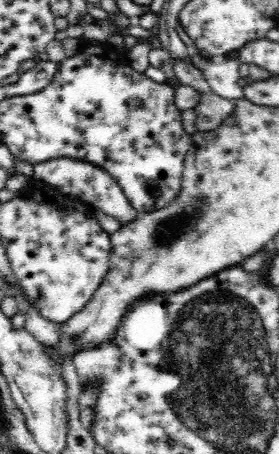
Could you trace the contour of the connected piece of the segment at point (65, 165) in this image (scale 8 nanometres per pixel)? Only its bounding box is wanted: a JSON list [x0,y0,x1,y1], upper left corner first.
[32,156,140,226]

